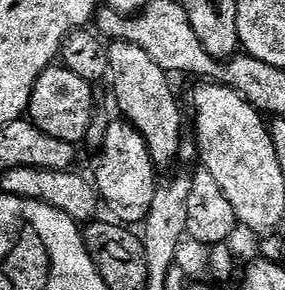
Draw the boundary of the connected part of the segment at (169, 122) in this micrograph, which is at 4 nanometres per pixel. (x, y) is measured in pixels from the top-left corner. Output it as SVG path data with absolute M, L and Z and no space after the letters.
M114 40L109 44L109 67L111 69L111 81L113 80L113 96L117 99L117 108L126 121L133 124L142 134L149 148L150 156L156 169L163 170L169 167L177 158L181 146L181 128L183 120L181 118L181 104L177 101L177 96L173 93L173 88L169 85L170 73L164 72L140 46L135 46L126 40Z

